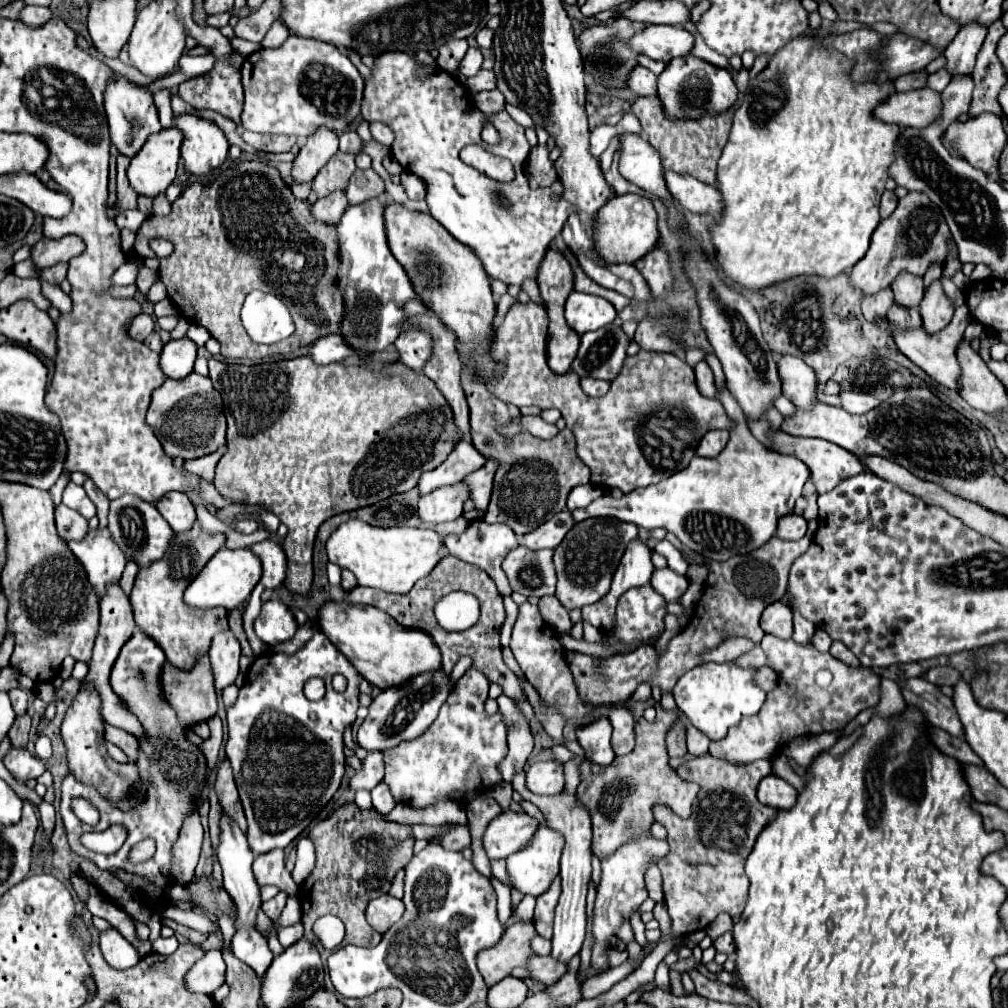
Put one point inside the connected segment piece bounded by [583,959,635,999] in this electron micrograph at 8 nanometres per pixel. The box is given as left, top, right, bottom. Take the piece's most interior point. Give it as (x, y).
(595, 986)

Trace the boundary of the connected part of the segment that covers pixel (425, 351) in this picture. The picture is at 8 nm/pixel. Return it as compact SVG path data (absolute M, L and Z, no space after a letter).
M405 331L395 341L401 361L413 371L421 371L431 357L431 337L425 331Z

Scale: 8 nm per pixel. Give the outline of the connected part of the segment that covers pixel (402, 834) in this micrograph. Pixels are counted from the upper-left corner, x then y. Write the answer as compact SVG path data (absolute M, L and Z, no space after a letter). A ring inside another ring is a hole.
M345 803L335 809L329 819L317 823L307 837L315 845L317 865L299 885L305 937L309 939L309 929L319 917L333 913L345 923L343 945L375 947L381 941L381 933L369 927L365 921L365 909L373 897L387 893L395 873L409 863L415 843L411 827L383 819L375 809L361 811L357 803ZM357 849L363 849L363 857Z

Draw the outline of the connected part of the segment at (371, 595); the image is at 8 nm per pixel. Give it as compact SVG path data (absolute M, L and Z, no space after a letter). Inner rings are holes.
M445 555L437 565L435 565L435 571L431 571L431 575L419 579L415 583L415 587L405 593L405 595L397 595L397 593L383 593L379 589L373 589L373 587L357 587L353 591L347 593L347 603L361 603L361 605L375 605L377 609L389 613L399 625L403 627L409 627L409 629L419 629L419 631L425 631L427 635L431 635L431 639L437 643L437 647L441 649L441 655L443 655L443 669L447 669L447 673L451 673L453 665L457 663L457 659L461 655L471 655L473 657L473 665L483 671L487 675L487 679L491 683L499 683L503 687L503 693L507 697L513 697L517 701L525 701L527 695L521 687L521 681L517 679L515 673L509 671L509 667L503 663L503 657L501 657L501 643L499 643L499 631L501 631L501 625L505 621L505 607L503 607L503 597L501 593L497 591L497 585L491 583L491 577L471 565L471 563L463 563L461 559L455 559L453 555ZM453 589L465 589L469 593L473 593L477 599L479 599L479 605L481 605L481 615L479 615L479 621L467 629L467 631L459 631L459 633L451 633L451 631L445 631L435 615L433 615L433 607L435 603L451 593Z

